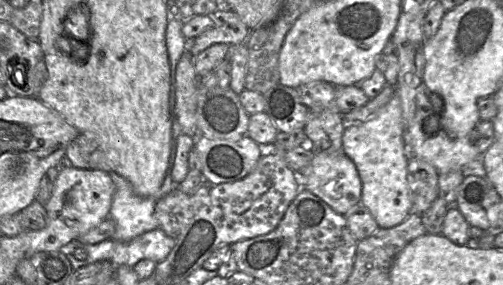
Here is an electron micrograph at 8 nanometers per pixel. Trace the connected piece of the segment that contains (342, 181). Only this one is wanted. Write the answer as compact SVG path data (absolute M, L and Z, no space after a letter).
M314 151L311 164L300 176L301 188L322 199L336 213L346 215L355 205L361 203L362 182L354 162L341 153Z

